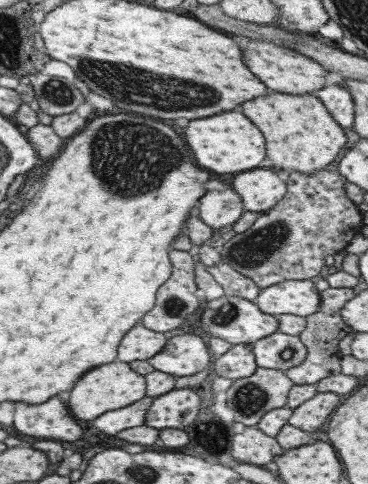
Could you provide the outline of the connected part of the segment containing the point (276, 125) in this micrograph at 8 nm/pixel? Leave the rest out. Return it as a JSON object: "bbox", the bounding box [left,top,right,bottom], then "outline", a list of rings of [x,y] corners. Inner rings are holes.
{"bbox":[241,91,350,174],"outline":[[[269,91],[263,97],[255,97],[251,101],[243,101],[241,113],[263,133],[265,137],[265,157],[271,161],[271,166],[279,170],[293,172],[303,172],[303,174],[313,174],[317,170],[323,169],[325,165],[333,161],[339,151],[344,150],[350,143],[348,134],[344,134],[343,129],[337,125],[325,106],[315,97],[309,94],[288,94]]]}

